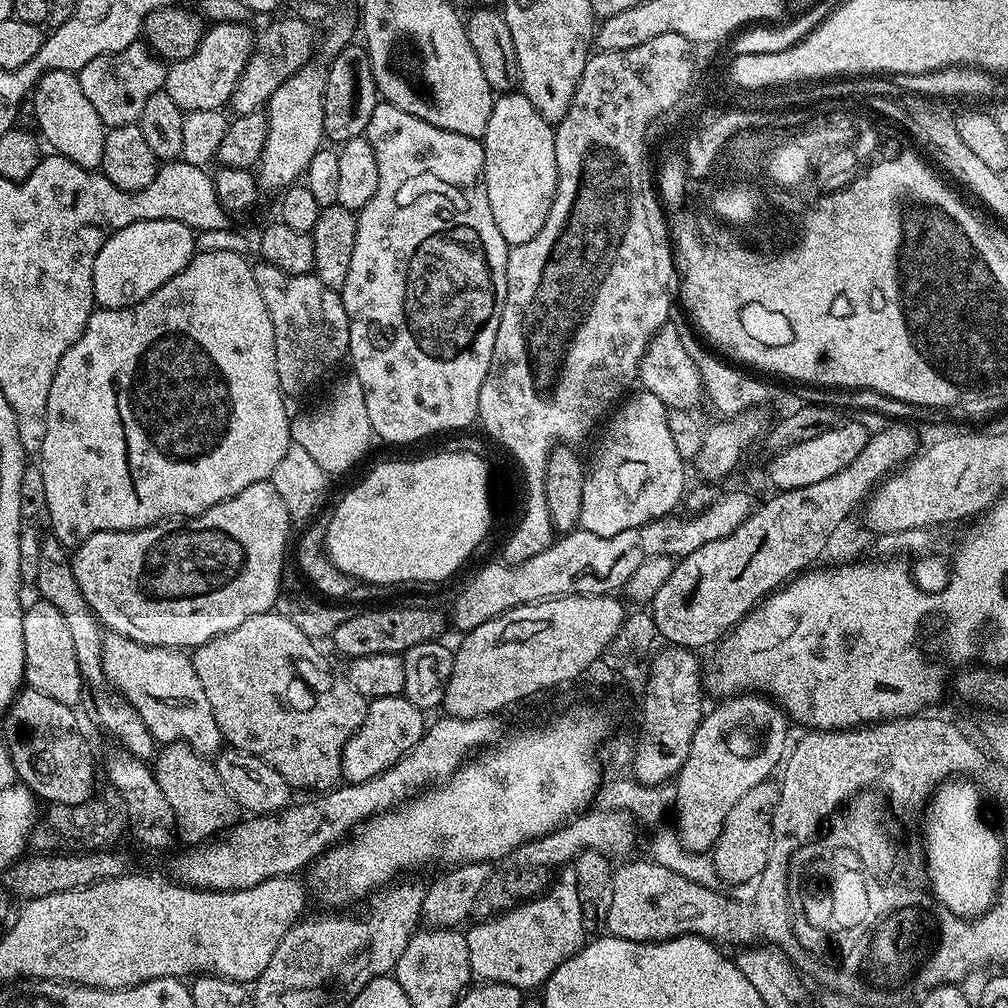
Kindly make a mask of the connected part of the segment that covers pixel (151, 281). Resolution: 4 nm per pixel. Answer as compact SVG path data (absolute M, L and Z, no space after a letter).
M143 220L134 222L122 230L118 230L98 250L98 258L94 258L94 283L104 284L136 284L136 300L145 300L158 290L174 274L184 269L198 251L197 237L193 229L182 222L173 220Z

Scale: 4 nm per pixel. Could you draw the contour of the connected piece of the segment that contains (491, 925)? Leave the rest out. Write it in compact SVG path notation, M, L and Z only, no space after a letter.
M575 867L559 869L554 883L543 894L476 923L480 924L466 932L473 977L480 982L509 984L521 990L539 989L562 962L586 943Z

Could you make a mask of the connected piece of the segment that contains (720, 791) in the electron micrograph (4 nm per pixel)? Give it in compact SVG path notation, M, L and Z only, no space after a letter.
M737 694L721 699L717 704L720 705L709 716L707 713L701 719L698 730L694 730L694 742L690 746L690 754L674 777L676 790L674 831L686 846L715 844L718 834L722 834L726 814L730 814L730 809L738 803L738 798L742 798L742 794L746 794L746 790L754 790L754 786L758 786L773 775L772 771L775 768L777 771L778 765L785 759L786 749L790 744L789 717L784 709L767 695Z

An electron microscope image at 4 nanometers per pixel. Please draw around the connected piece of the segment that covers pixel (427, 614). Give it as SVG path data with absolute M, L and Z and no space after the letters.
M376 608L373 612L357 611L332 633L331 643L336 643L344 658L372 656L376 652L403 654L410 646L423 644L425 640L439 641L444 632L446 616L436 608Z

